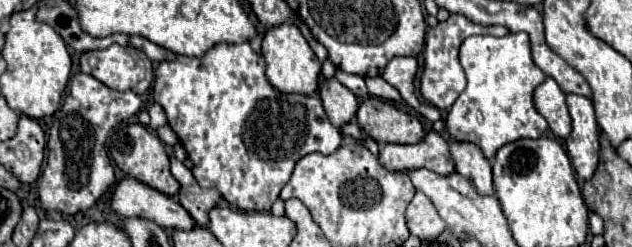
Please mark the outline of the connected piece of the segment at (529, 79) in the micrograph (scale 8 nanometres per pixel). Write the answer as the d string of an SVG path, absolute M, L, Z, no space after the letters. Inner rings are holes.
M518 32L518 34L508 34L504 38L470 36L460 46L460 62L466 72L468 84L466 84L464 92L458 96L458 100L452 104L452 108L444 120L446 130L452 140L476 144L484 152L484 156L490 160L496 156L496 150L508 142L516 142L520 138L540 138L548 132L548 122L536 112L534 102L532 102L534 90L536 90L536 86L540 86L546 80L546 74L532 60L528 34Z

